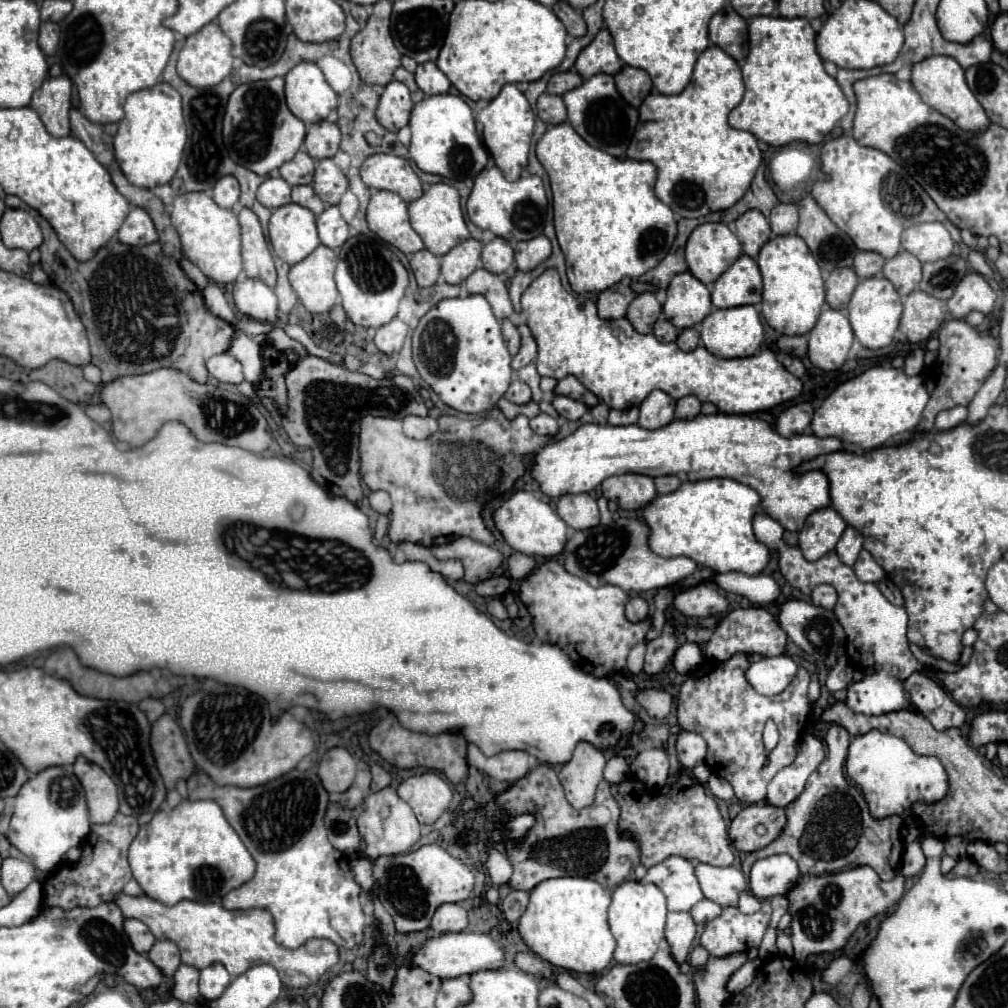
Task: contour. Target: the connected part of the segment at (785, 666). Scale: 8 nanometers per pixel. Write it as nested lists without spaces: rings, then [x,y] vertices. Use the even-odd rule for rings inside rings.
[[[788,655],[778,657],[764,657],[754,661],[746,669],[746,681],[758,691],[760,695],[776,695],[782,693],[796,673],[796,663]]]

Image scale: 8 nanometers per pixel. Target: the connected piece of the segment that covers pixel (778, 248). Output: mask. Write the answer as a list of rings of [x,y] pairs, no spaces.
[[[798,235],[772,237],[760,249],[756,263],[763,281],[762,315],[768,325],[784,335],[806,335],[824,307],[824,281],[808,245]]]

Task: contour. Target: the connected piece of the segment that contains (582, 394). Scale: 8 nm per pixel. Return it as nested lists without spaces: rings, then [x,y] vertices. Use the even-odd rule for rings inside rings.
[[[572,375],[560,379],[558,385],[556,385],[556,389],[554,389],[554,393],[556,393],[556,395],[572,397],[572,399],[576,399],[576,401],[582,401],[582,403],[586,403],[588,407],[594,407],[594,405],[600,403],[600,401],[596,399],[596,395],[590,393],[590,391],[588,391],[576,377],[572,377]]]

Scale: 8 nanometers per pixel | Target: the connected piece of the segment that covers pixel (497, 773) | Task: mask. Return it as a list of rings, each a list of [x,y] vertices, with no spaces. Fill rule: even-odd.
[[[468,745],[468,765],[484,771],[496,781],[518,781],[530,771],[530,757],[526,751],[500,751],[486,757],[476,745]]]

